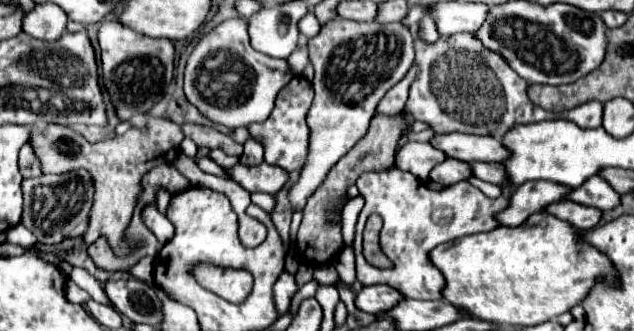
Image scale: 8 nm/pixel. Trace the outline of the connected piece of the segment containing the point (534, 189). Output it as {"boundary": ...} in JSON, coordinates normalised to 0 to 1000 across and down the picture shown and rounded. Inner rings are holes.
{"boundary":[[[861,544],[826,550],[804,598],[804,622],[785,647],[785,665],[795,671],[798,683],[820,683],[839,647],[858,640],[868,616],[893,604],[899,580],[902,580],[899,562],[880,562],[877,550]]]}

